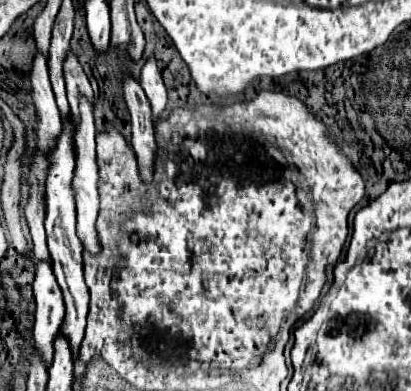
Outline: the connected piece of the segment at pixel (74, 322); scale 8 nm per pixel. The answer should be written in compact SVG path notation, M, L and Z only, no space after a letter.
M73 121L63 123L63 133L59 137L59 143L55 151L49 155L49 177L47 177L47 217L45 217L45 229L47 229L47 245L53 261L53 273L57 277L57 283L63 291L65 299L65 319L61 325L61 333L65 333L65 339L69 341L69 349L73 349L73 357L77 357L77 349L83 341L85 333L85 317L89 311L89 289L83 279L83 245L79 237L75 235L75 201L73 201L73 189L69 189L69 181L73 181Z

